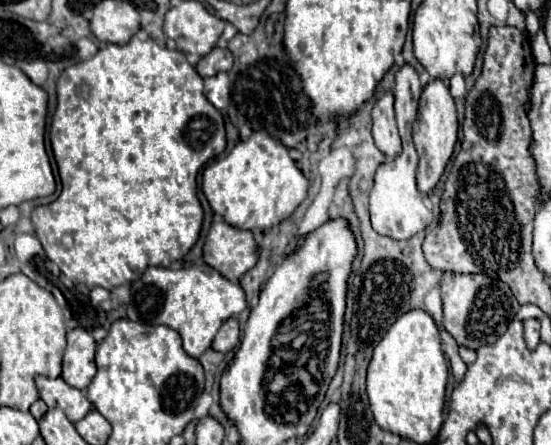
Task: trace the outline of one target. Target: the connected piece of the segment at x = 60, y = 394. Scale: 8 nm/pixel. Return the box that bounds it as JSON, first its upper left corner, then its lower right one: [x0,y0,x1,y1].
[36,376,92,422]

